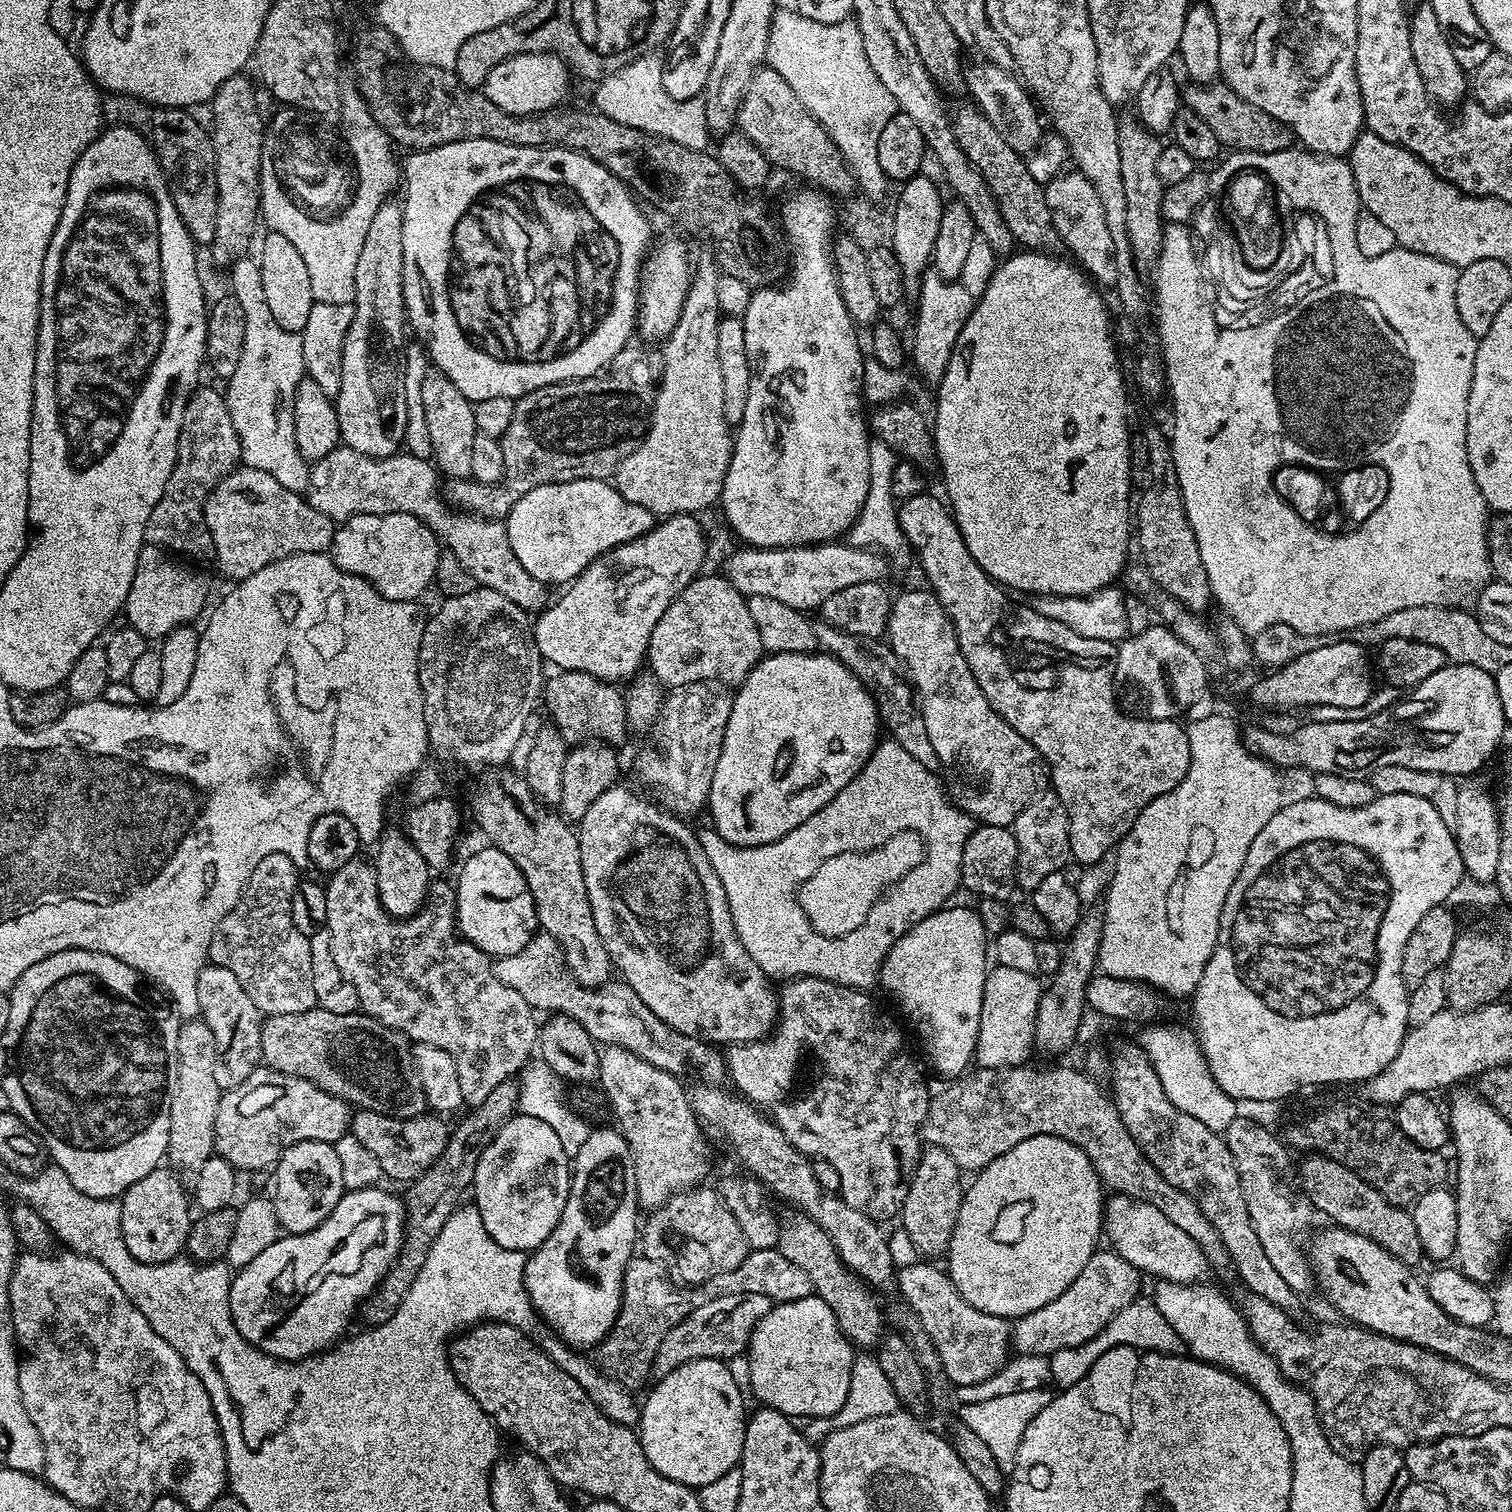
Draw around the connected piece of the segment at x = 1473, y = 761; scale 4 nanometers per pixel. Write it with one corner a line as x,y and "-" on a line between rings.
1451,662
1445,663
1443,668
1440,668
1434,674
1430,674
1430,678
1419,681
1416,687
1411,689
1403,698
1397,701
1396,704
1391,704
1388,709
1382,710
1381,713
1374,714
1373,717
1365,718
1358,722
1306,722
1301,728
1296,728
1293,732
1271,732
1268,728
1244,728
1243,742
1245,747
1254,755
1260,756
1261,759
1267,760
1269,764
1277,769
1293,770
1296,768
1304,769
1308,774
1334,774
1341,781
1356,780
1359,776
1364,778
1371,777
1374,769
1382,766
1406,766
1410,770
1422,770
1423,772
1440,772
1443,776
1453,778
1461,778
1460,776
1468,776
1471,772
1476,772
1488,759
1492,756
1492,751
1500,744
1500,739
1504,736
1504,731
1509,727
1506,718
1502,714
1502,700
1498,698
1498,686
1496,685
1495,675
1486,670
1478,670
1478,666
1470,666
1469,664
1454,664

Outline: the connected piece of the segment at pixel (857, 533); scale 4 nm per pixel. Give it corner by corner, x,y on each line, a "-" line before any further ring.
872,438
868,441
870,450
870,490
858,518
846,533
847,543
856,548
871,548
873,552
885,557
889,565
896,568
913,567
914,553
906,534
902,534
898,501
892,497
892,479
894,478
894,466
898,463
898,457
886,442

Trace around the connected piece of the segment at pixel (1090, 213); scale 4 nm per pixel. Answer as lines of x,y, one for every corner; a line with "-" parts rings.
1079,170
1065,171
1046,184
1044,197
1046,206
1050,206
1050,214
1058,234
1065,247
1071,252
1075,263
1097,285
1115,285
1118,278
1118,262
1114,262
1114,238
1110,238
1110,230
1106,226
1106,210
1102,210
1102,201
1098,199
1098,190
1090,186
1090,182

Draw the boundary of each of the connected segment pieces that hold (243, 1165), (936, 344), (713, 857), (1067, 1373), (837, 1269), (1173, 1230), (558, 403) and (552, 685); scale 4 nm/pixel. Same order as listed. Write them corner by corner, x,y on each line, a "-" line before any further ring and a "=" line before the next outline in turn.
261,1066
254,1070
254,1074
250,1074
250,1078
246,1078
246,1082
242,1082
242,1086
229,1088
221,1095
218,1114
214,1118
215,1155
226,1158
226,1162
230,1162
241,1173
271,1169
284,1149
298,1142
317,1140
335,1145
338,1138
349,1135
353,1115
353,1109
347,1102
334,1094
326,1094
326,1090
314,1086
314,1082
=
928,274
919,281
918,290
920,297
916,300
916,329
912,332
912,348
910,344
910,364
920,371
920,376
924,380
929,380
932,386
939,385
942,374
946,374
946,366
950,362
950,354
954,354
954,346
958,342
958,334
962,334
962,326
972,313
974,303
974,292
964,285
964,282
947,280
935,274
=
884,738
877,743
872,757
868,759
866,766
862,766
860,773
846,786
842,786
838,795
830,798
830,802
826,802
826,806
818,810
818,814
810,814
810,818
806,818
802,826
794,826
790,834
766,846
740,848
736,844
726,842
711,826
699,829
700,844
704,848
706,858
710,858
710,866
714,866
714,874
718,874
722,882
722,890
726,890
726,902
734,918
734,930
738,930
738,938
742,946
746,946
746,954
750,954
750,958
758,962
760,969
769,978
813,976
847,988
871,989
871,984
875,985
880,979
880,967
886,954
890,954
894,942
898,942
902,934
906,934
918,922
922,922
922,918
926,918
932,912
939,912
951,901
948,899
955,894
956,888
961,887
962,850
966,850
966,838
970,838
974,820
973,817
966,815
956,807
949,793
940,789
940,784
936,779
938,779
937,773
926,770
926,766
922,766
922,762
917,762
907,750
902,750
902,746
898,746
896,740
=
1137,1298
1134,1302
1130,1302
1130,1306
1126,1306
1126,1310
1118,1310
1118,1314
1114,1314
1114,1318
1106,1322
1103,1330
1094,1334
1094,1338
1090,1338
1090,1342
1077,1348
1063,1348
1047,1357
1046,1363
1051,1383
1056,1383
1055,1387
1060,1390
1074,1386
1074,1382
1083,1378
1090,1366
1094,1366
1094,1362
1098,1362
1102,1354
1106,1354
1106,1350
1123,1344
1127,1348
1139,1348
1141,1352
1163,1352
1165,1356
1181,1355
1185,1351
1182,1338
1178,1338
1178,1334
1174,1334
1174,1326
1170,1326
1170,1322
1162,1318
1156,1303
1151,1299
1144,1299
=
796,1214
796,1217
784,1229
779,1229
778,1247
782,1255
790,1258
790,1262
794,1262
794,1266
802,1266
802,1270
806,1270
806,1274
810,1274
815,1295
821,1296
826,1302
826,1306
830,1306
830,1310
834,1310
842,1334
853,1346
860,1350
872,1350
881,1343
886,1332
884,1329
886,1320
880,1317
875,1300
867,1292
867,1290
869,1291
867,1285
860,1276
854,1274
854,1286
830,1286
830,1280
849,1280
853,1273
840,1260
834,1242
809,1216
=
1123,1194
1109,1195
1104,1201
1102,1232
1106,1240
1112,1243
1109,1244
1111,1251
1126,1258
1126,1262
1130,1262
1130,1266
1137,1268
1145,1277
1156,1276
1157,1281
1169,1280
1175,1284
1195,1284
1203,1281
1204,1275
1210,1272
1208,1259
1205,1258
1204,1252
1198,1244
1194,1242
1194,1238
1190,1238
1190,1234
1185,1234
1179,1226
1174,1226
1174,1222
1170,1222
1170,1218
1166,1218
1166,1214
1162,1214
1162,1210
1150,1206
1150,1202
1142,1202
1138,1198
=
630,342
626,345
603,372
597,372
596,375
581,380
567,380
564,384
542,386
519,397
514,406
514,418
506,429
506,434
499,439
502,446
504,477
489,491
492,493
489,494
488,500
492,504
480,504
476,508
478,485
471,478
452,480
449,488
448,485
446,488
447,499
469,514
475,513
485,518
504,518
507,517
508,510
518,502
518,498
522,498
522,494
530,494
534,486
574,482
578,478
608,480
615,477
622,458
632,453
648,432
656,392
660,388
660,379
664,373
663,355
657,349
656,352
652,349
655,347
636,343
=
563,670
555,673
556,677
549,679
544,685
542,693
543,707
548,707
552,711
551,723
559,732
562,733
569,745
575,746
583,744
586,740
601,740
603,744
611,746
620,746
620,743
627,738
630,733
630,725
628,723
628,715
626,714
626,706
624,705
625,695
620,692
615,683
599,680
594,678
594,674
586,674
585,672
565,672

